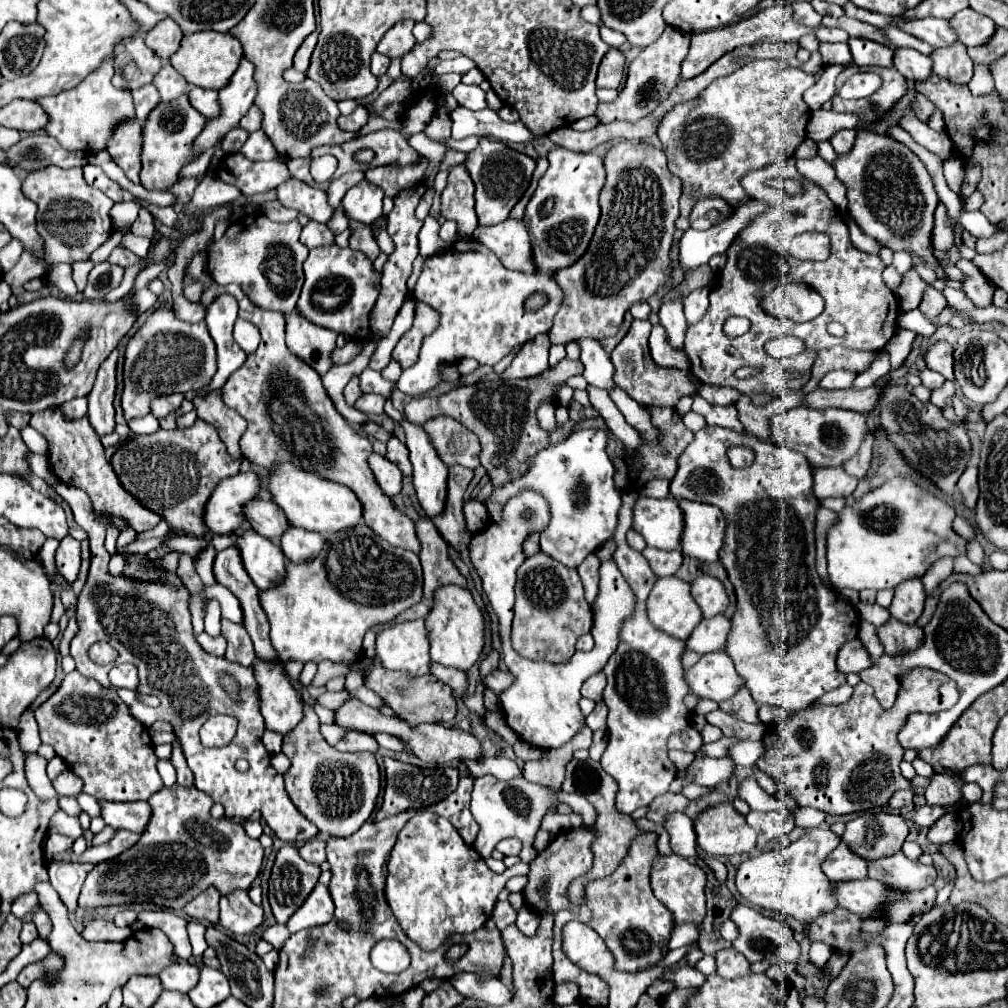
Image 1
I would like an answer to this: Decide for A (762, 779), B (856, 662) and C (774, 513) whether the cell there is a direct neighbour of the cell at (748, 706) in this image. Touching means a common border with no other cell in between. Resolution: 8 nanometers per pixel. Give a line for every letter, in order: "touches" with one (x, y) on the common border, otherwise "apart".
A: apart
B: apart
C: touches (751, 695)

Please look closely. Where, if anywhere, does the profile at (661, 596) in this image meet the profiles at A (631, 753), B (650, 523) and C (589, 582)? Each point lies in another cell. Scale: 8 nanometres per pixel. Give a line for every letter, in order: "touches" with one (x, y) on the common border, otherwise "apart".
A: touches (652, 622)
B: apart
C: apart

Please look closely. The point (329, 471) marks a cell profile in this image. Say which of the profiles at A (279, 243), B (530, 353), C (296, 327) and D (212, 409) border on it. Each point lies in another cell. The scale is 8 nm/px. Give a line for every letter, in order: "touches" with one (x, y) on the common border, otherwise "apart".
A: touches (248, 298)
B: apart
C: touches (295, 353)
D: touches (238, 415)

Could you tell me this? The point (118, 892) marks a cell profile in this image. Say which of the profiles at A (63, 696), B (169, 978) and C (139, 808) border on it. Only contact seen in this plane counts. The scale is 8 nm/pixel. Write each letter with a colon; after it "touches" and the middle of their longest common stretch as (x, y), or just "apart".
A: touches (154, 793)
B: apart
C: touches (150, 818)

